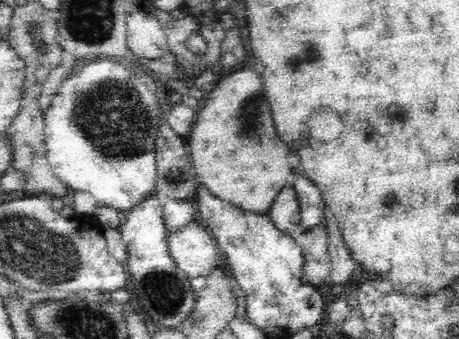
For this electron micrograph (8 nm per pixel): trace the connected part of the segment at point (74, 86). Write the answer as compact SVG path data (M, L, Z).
M104 59L87 64L82 68L74 69L73 73L70 73L56 89L56 95L52 99L50 106L45 112L45 143L47 145L47 158L49 159L49 164L51 165L51 170L53 174L68 188L75 191L88 191L91 193L97 205L114 207L114 209L122 212L126 212L136 203L139 202L148 192L153 192L156 190L155 181L157 178L157 167L155 158L155 147L154 141L156 141L156 131L158 131L157 126L157 115L156 111L160 111L159 99L157 99L156 88L157 83L155 78L150 75L150 77L135 77L134 74L126 71L126 68L122 64L118 63L114 59Z

